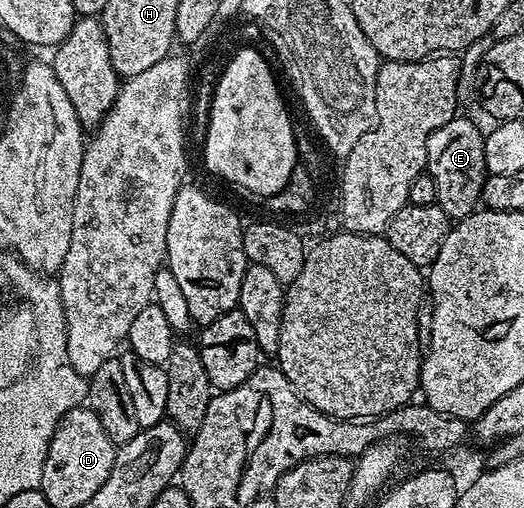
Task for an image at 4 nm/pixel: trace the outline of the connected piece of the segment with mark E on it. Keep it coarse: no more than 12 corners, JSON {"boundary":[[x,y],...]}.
{"boundary":[[455,116],[428,140],[427,172],[451,220],[480,205],[484,131]]}

